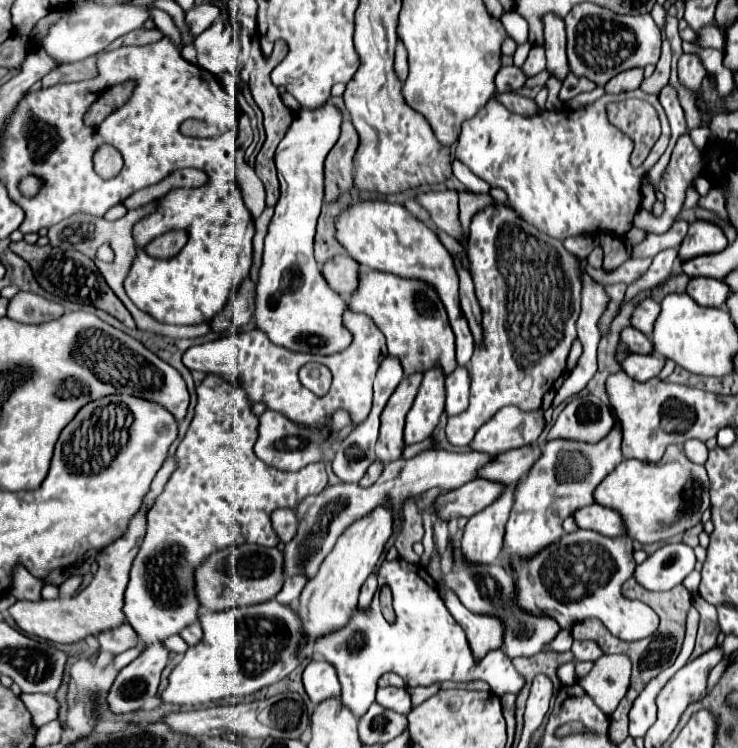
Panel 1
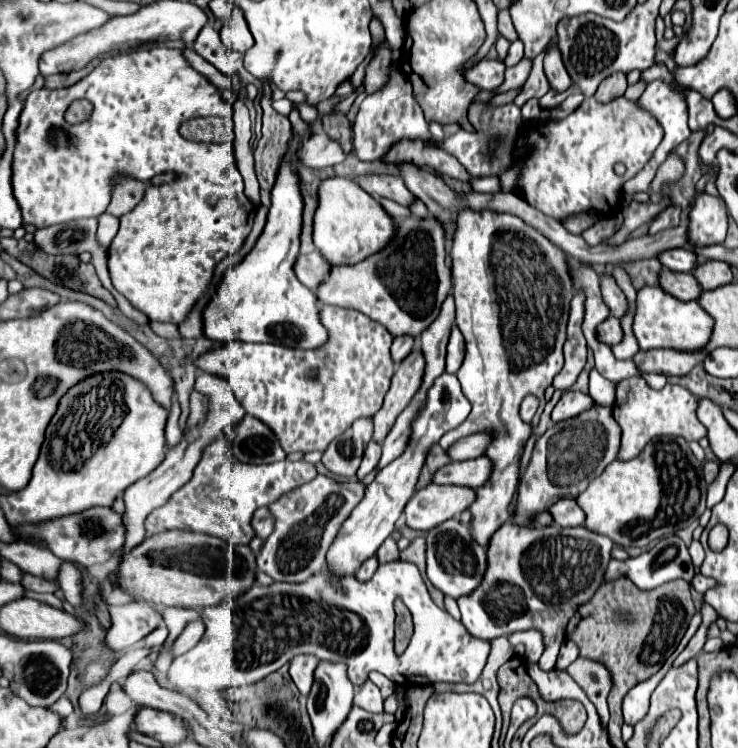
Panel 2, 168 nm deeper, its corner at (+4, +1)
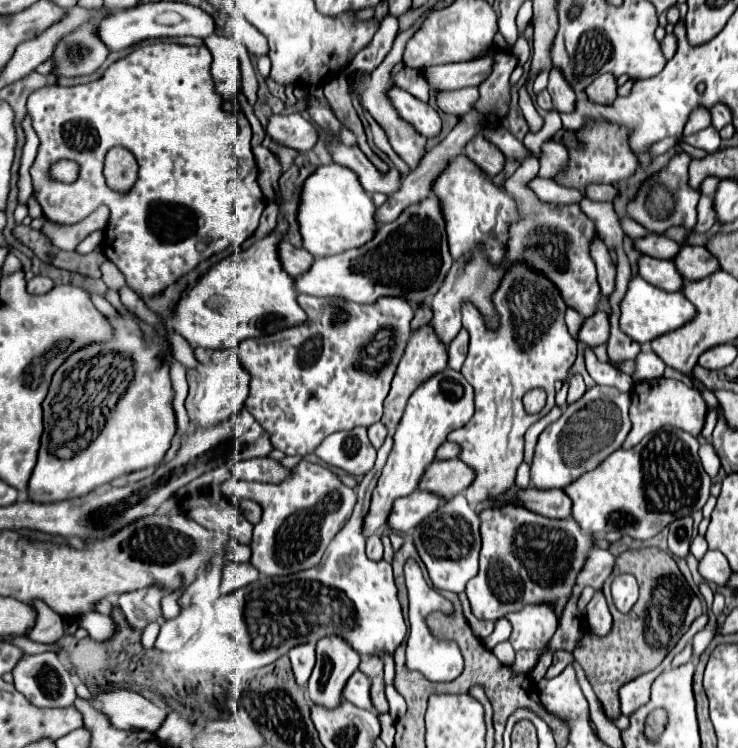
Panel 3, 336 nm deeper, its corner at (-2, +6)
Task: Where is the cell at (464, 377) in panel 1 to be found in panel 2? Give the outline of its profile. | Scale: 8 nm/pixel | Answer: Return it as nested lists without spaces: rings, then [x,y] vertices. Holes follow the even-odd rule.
[[[442,373],[434,381],[430,391],[426,393],[426,403],[416,413],[416,417],[410,425],[410,441],[406,445],[406,451],[398,459],[394,459],[390,465],[386,465],[382,471],[378,471],[376,479],[370,485],[366,485],[364,499],[360,501],[360,505],[352,511],[352,515],[344,521],[342,529],[338,531],[338,537],[334,539],[334,543],[326,555],[328,567],[334,575],[354,575],[358,571],[358,567],[362,565],[362,561],[366,561],[368,557],[372,557],[378,551],[378,547],[384,543],[384,539],[394,531],[404,505],[414,495],[418,475],[424,467],[430,447],[436,441],[440,441],[440,437],[444,433],[452,431],[460,423],[464,423],[468,413],[470,413],[470,403],[462,395],[456,375]]]

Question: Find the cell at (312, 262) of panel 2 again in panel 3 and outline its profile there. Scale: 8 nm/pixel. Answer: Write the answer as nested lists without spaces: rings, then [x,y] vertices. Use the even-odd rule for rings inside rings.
[[[282,240],[282,244],[280,244],[280,262],[284,264],[284,270],[292,278],[298,278],[312,268],[314,256],[304,248],[294,248],[288,240]]]

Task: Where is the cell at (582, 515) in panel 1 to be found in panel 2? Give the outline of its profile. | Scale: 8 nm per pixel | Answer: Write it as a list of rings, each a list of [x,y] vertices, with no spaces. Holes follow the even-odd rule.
[[[558,499],[548,513],[552,515],[554,523],[560,527],[578,527],[584,521],[584,511],[578,507],[574,499]]]

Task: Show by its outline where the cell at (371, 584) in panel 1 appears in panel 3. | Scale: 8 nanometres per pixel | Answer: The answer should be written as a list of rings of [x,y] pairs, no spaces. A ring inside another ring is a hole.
[[[372,536],[372,540],[366,540],[366,556],[374,562],[382,560],[382,542],[380,536]]]

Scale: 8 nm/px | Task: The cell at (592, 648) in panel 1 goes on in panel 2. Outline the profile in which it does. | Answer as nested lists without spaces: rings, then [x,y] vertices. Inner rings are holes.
[[[564,641],[560,647],[560,655],[556,661],[556,669],[566,669],[578,657],[578,647],[572,641]]]

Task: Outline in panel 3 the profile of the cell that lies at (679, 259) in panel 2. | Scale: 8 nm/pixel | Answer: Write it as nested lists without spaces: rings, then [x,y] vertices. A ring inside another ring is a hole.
[[[650,234],[646,238],[640,238],[634,242],[634,248],[644,252],[646,256],[652,256],[652,258],[662,258],[662,260],[674,260],[680,252],[680,244],[676,244],[674,240],[666,238],[666,236],[656,236],[656,234]]]

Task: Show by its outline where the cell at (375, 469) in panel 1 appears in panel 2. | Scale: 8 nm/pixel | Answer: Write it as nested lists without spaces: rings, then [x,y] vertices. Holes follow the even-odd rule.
[[[370,441],[370,445],[366,447],[366,451],[364,451],[364,459],[362,459],[362,465],[360,465],[360,469],[358,469],[358,479],[364,479],[372,469],[374,469],[374,465],[378,463],[378,459],[380,459],[380,445],[376,443],[376,441]]]

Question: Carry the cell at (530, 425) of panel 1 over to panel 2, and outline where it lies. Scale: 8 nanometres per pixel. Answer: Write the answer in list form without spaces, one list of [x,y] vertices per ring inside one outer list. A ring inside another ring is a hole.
[[[476,433],[476,435],[470,435],[470,437],[464,437],[464,439],[456,441],[446,453],[448,453],[450,461],[476,459],[476,457],[484,455],[488,443],[490,443],[490,437],[486,433]]]

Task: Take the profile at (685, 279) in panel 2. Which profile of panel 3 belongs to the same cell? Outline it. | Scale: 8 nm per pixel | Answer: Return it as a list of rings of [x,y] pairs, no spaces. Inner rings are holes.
[[[642,256],[638,262],[638,272],[646,282],[666,292],[680,292],[684,288],[684,278],[680,278],[680,272],[676,270],[676,264],[672,260]]]

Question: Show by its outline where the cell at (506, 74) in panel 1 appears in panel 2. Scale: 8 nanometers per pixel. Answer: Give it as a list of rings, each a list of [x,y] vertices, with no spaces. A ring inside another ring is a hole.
[[[482,59],[478,65],[468,69],[464,73],[464,79],[478,89],[484,91],[494,91],[502,81],[504,81],[504,63],[502,61],[492,61],[492,59]]]

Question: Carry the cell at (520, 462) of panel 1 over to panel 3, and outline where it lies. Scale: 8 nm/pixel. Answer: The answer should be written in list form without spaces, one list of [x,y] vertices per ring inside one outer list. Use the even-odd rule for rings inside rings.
[[[454,458],[454,460],[434,460],[422,480],[420,480],[420,490],[428,490],[428,492],[436,492],[440,496],[456,496],[460,492],[464,492],[472,480],[476,478],[474,468],[470,468],[468,464],[464,464],[462,460]]]

